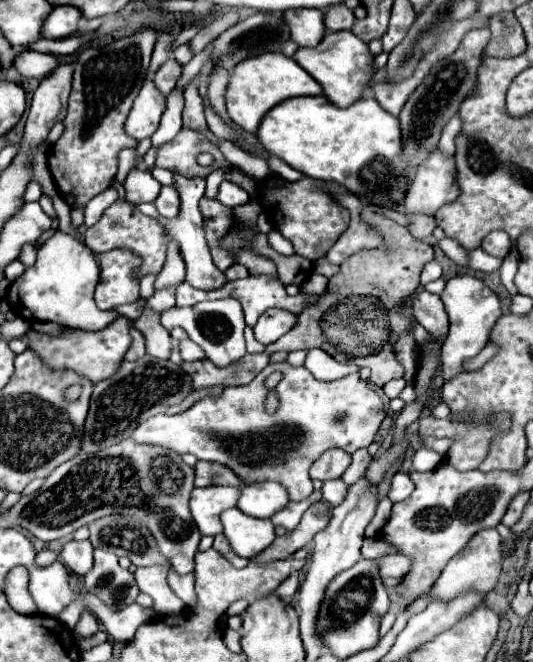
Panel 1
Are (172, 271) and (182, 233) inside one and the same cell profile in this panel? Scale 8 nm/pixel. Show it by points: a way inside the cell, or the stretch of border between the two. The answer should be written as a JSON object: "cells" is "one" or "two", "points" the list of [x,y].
{"cells":"two","points":[[169,242],[176,242],[178,244],[180,255],[182,255],[182,259],[184,260],[186,266],[185,282]]}

